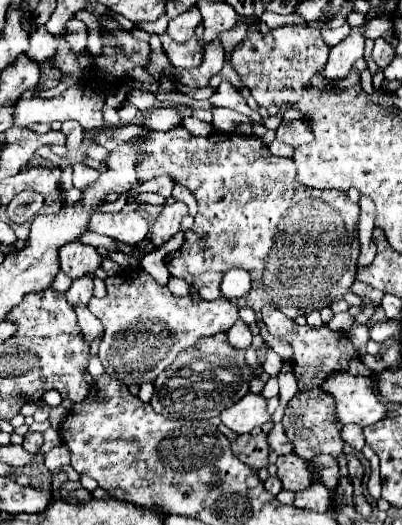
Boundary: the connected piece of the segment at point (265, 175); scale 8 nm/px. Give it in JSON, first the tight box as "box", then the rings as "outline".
{"box":[138,125,360,317],"outline":[[[182,125],[174,131],[154,131],[146,139],[146,155],[138,163],[138,179],[168,175],[174,183],[188,187],[188,191],[198,201],[196,221],[180,251],[174,251],[172,263],[168,265],[174,277],[184,279],[188,285],[196,287],[202,299],[210,301],[220,297],[220,283],[228,269],[246,269],[252,277],[252,287],[248,295],[234,299],[238,307],[250,307],[256,313],[264,305],[274,305],[288,317],[308,315],[320,311],[342,299],[356,281],[356,259],[360,255],[358,243],[358,203],[352,203],[346,193],[334,189],[310,189],[302,187],[296,179],[296,167],[292,159],[270,155],[262,139],[254,135],[238,133],[212,133],[208,137],[194,137]]]}

